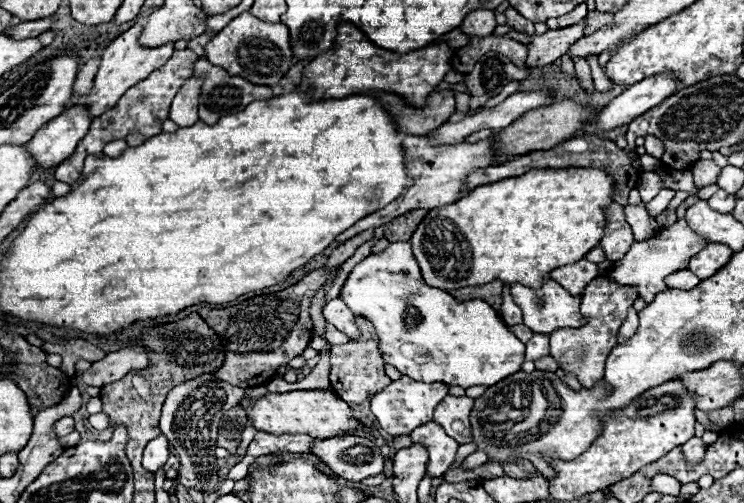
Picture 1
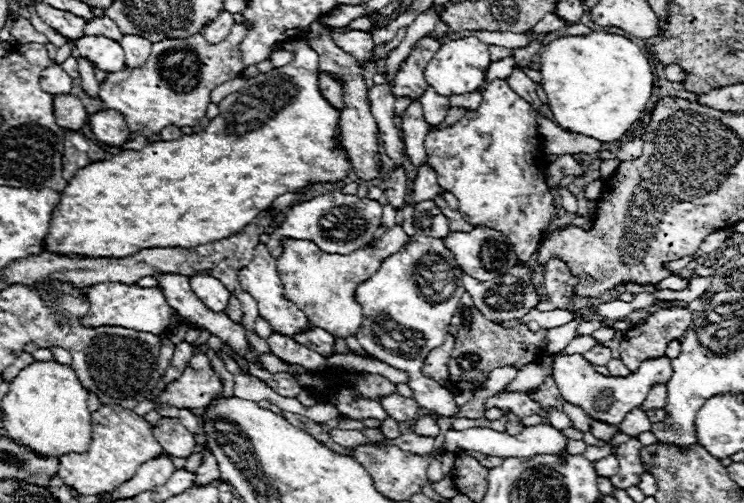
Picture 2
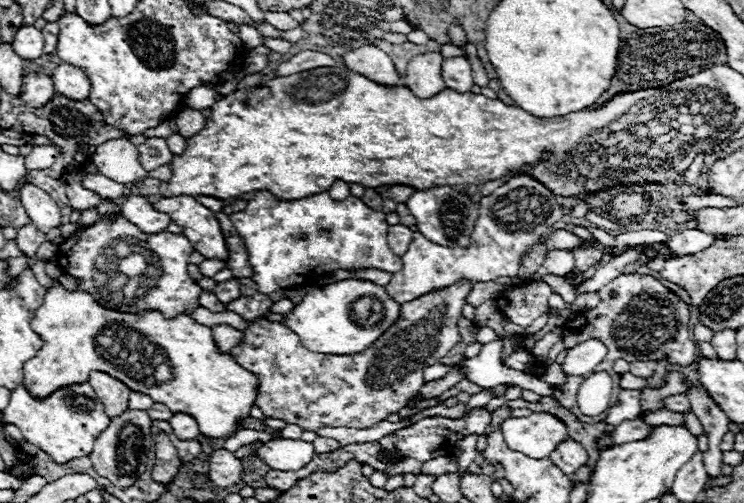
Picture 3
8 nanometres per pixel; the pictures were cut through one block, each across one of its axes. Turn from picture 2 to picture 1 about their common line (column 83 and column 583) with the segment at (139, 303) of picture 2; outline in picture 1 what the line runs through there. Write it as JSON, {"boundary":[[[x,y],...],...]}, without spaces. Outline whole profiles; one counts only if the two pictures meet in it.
{"boundary":[[[548,278],[542,288],[532,290],[526,288],[522,284],[514,284],[512,286],[512,296],[514,302],[522,308],[524,312],[524,324],[538,334],[550,334],[558,328],[580,328],[584,326],[584,316],[580,314],[580,296],[570,296],[558,282],[554,282],[552,278]]]}

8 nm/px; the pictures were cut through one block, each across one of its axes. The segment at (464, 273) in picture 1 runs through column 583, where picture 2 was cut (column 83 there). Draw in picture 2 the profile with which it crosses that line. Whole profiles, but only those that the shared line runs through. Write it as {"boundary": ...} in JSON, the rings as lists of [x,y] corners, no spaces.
{"boundary":[[[304,40],[284,42],[284,50],[290,50],[294,60],[246,80],[240,92],[228,94],[218,104],[220,114],[200,134],[170,142],[158,140],[144,150],[122,150],[110,160],[78,170],[52,210],[44,250],[64,256],[78,254],[82,258],[122,258],[122,254],[134,254],[134,250],[146,246],[194,246],[220,240],[248,226],[278,196],[298,192],[306,182],[342,180],[350,164],[346,150],[332,150],[338,110],[326,104],[318,90],[318,54]]]}

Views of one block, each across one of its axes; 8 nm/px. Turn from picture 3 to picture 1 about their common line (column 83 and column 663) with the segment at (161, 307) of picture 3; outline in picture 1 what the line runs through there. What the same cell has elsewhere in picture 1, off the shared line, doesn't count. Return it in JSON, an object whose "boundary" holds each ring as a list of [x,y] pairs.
{"boundary":[[[678,220],[676,224],[654,234],[654,238],[648,238],[646,242],[634,242],[630,246],[630,250],[626,252],[626,258],[622,258],[614,264],[614,268],[610,270],[610,278],[618,280],[618,284],[638,286],[640,296],[646,302],[652,302],[658,292],[668,290],[664,284],[664,278],[678,272],[678,270],[684,270],[688,266],[688,260],[694,254],[698,254],[706,244],[708,242],[704,238],[700,238],[696,232],[692,232],[688,228],[686,220]]]}

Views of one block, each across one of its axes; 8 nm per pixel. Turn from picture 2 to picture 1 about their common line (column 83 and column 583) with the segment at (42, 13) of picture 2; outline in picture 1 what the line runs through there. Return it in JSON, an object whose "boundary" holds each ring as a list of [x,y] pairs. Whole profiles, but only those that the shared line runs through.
{"boundary":[[[588,18],[580,20],[574,26],[560,28],[560,30],[548,30],[542,36],[534,36],[528,44],[528,60],[526,66],[546,66],[558,60],[578,38],[582,38]]]}

